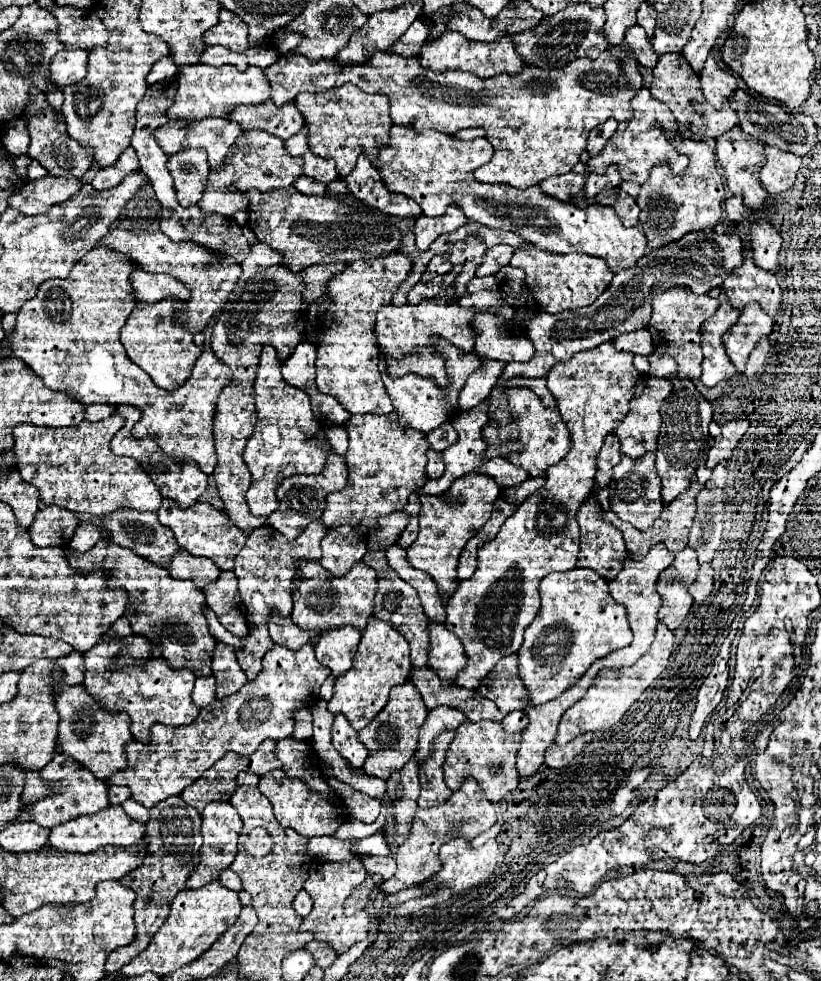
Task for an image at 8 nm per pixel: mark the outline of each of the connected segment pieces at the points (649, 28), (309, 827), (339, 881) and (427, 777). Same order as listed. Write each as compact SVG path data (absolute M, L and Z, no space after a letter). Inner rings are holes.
M646 2L640 6L640 10L638 10L638 24L640 26L644 26L644 30L646 30L646 36L652 40L654 38L654 32L656 32L656 16L658 16L658 12L652 8L652 6L648 6Z
M274 770L274 772L260 776L258 788L274 806L274 816L280 822L280 826L292 828L306 838L334 834L344 824L344 820L348 820L346 806L338 794L336 796L334 794L312 794L304 790L304 782L296 782L288 778L286 774L282 774L282 770Z
M360 858L342 860L342 862L314 862L310 876L304 884L304 890L312 896L314 908L312 912L302 920L300 930L308 930L314 934L316 940L322 940L330 944L336 954L344 954L348 948L352 948L356 942L366 940L368 932L372 930L372 918L368 912L360 910L352 916L344 914L344 900L350 896L352 889L364 881L368 874L360 862Z
M454 732L440 734L440 738L436 738L436 746L432 748L428 762L420 766L420 796L418 796L420 808L440 806L452 796L452 790L444 784L444 768L442 768L452 738Z

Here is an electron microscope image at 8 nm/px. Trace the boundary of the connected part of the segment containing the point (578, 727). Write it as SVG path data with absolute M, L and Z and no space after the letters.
M662 622L656 626L656 638L650 646L650 650L638 658L636 664L628 666L628 668L620 668L620 670L610 670L610 668L602 668L598 672L598 676L594 678L594 684L588 688L588 692L584 694L582 700L578 700L574 706L570 706L570 710L566 710L562 714L562 720L558 724L558 736L556 736L556 744L566 744L572 738L576 738L578 734L586 734L586 732L596 732L596 730L606 730L610 726L614 726L616 722L620 722L620 718L624 716L624 712L640 698L640 694L656 680L660 678L660 674L666 670L668 666L668 658L672 654L672 644L674 644L674 632L664 626Z

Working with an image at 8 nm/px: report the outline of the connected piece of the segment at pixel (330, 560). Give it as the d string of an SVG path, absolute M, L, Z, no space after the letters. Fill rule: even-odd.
M352 526L330 528L322 538L322 560L320 564L332 576L344 576L352 564L364 558L368 552L362 534L352 530Z

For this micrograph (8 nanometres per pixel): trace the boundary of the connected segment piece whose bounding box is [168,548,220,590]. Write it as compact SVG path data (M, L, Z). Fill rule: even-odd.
M180 548L170 564L168 564L168 572L172 574L172 578L188 578L192 580L200 590L208 584L214 584L220 570L214 562L208 562L208 558L198 558L198 556L192 556L188 550Z

